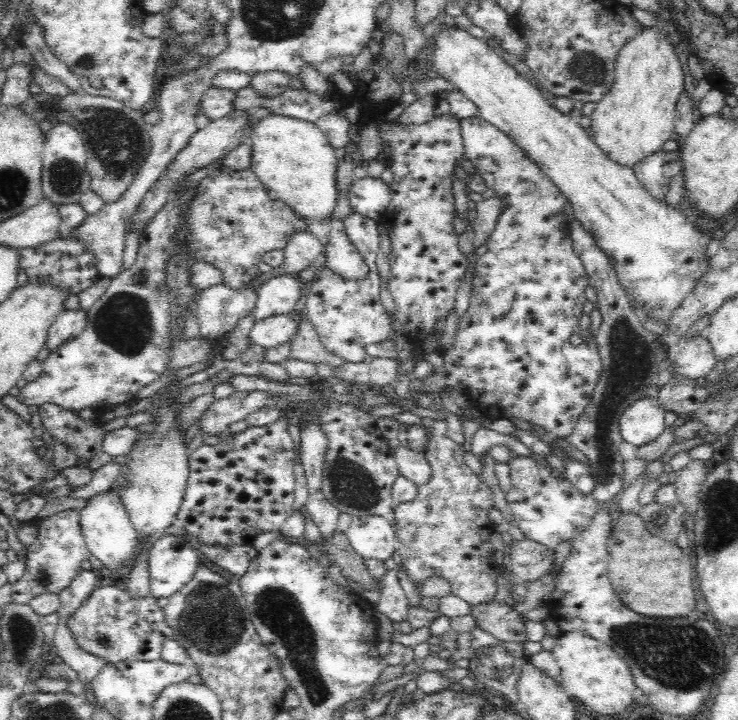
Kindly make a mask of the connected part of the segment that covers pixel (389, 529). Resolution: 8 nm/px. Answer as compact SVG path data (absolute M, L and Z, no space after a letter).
M359 515L352 517L346 536L361 556L386 560L398 546L395 529L388 517Z

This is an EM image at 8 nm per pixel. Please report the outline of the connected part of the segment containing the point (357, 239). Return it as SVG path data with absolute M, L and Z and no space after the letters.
M351 213L343 219L344 230L355 249L362 255L370 271L376 270L378 252L378 222L363 214Z

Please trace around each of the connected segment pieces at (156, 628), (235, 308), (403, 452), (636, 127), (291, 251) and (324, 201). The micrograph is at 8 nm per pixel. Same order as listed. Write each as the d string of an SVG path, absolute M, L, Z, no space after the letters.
M98 586L80 608L68 615L66 626L80 650L98 656L106 663L155 661L160 658L162 643L173 638L173 630L164 622L163 610L157 606L156 599L151 595L142 601L134 601L117 586Z
M215 284L196 296L200 337L211 344L224 338L255 307L257 293L252 289L232 290Z
M399 444L392 451L392 455L398 468L399 476L410 480L417 488L430 480L430 464L426 462L423 453L409 450Z
M644 28L615 59L614 82L591 115L592 139L612 162L633 168L674 136L675 104L684 88L682 66L674 49L664 30Z
M309 230L300 231L293 234L288 242L284 245L282 266L278 266L273 274L262 274L262 279L267 280L270 277L282 274L297 274L308 269L310 264L320 259L322 252L325 250L322 242L316 239L316 234L310 233Z
M271 114L254 125L249 134L251 166L255 178L273 190L302 218L322 220L336 205L335 172L338 158L324 133L314 122Z

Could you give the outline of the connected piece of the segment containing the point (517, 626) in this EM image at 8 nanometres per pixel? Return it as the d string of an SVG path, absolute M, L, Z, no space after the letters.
M482 604L474 606L470 612L475 617L478 627L490 633L494 638L508 644L526 641L524 633L524 615L519 614L507 604Z

